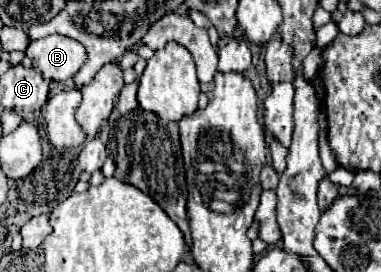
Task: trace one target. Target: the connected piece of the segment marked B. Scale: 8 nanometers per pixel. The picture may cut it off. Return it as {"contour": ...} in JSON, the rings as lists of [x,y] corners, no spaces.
{"contour":[[[61,35],[31,41],[25,53],[33,61],[33,67],[51,81],[65,81],[73,77],[87,61],[85,47],[79,41]]]}

